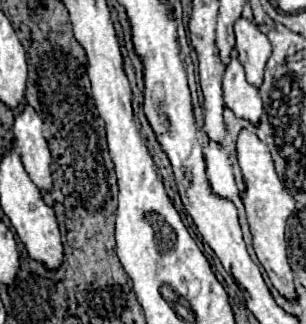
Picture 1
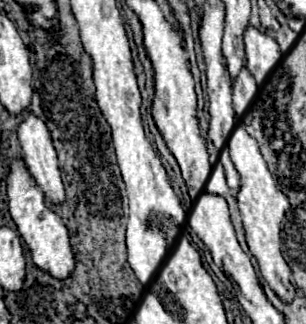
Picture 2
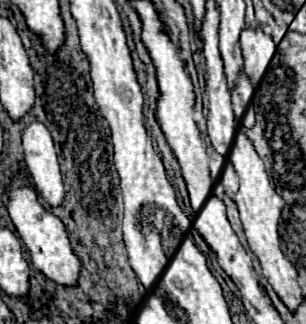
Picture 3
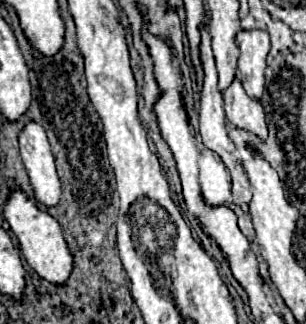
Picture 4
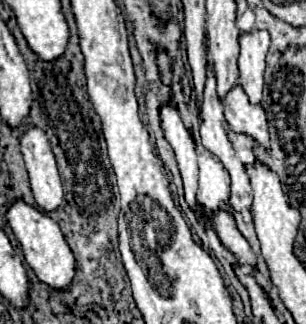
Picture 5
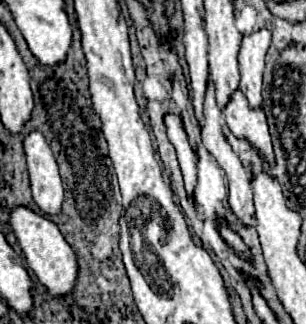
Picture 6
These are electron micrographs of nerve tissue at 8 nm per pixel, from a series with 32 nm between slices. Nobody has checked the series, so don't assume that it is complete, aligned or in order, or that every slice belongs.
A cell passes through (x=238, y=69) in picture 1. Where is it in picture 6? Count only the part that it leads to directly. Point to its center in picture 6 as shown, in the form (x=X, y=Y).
(x=251, y=125)

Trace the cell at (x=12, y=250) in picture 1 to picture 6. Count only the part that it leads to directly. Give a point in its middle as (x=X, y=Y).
(x=4, y=271)

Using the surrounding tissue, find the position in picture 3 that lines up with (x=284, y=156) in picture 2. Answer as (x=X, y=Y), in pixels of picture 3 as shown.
(x=281, y=154)

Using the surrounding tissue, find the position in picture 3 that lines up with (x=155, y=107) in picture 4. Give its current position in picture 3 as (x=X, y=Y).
(x=162, y=111)

